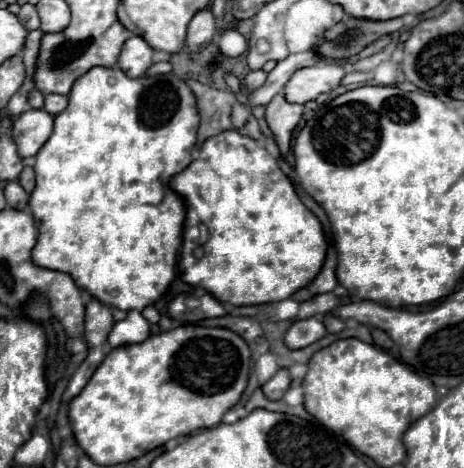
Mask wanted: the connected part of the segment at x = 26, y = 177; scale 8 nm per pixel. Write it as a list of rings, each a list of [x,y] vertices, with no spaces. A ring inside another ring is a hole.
[[[25,166],[25,168],[23,168],[23,172],[21,172],[21,176],[19,176],[19,184],[21,184],[29,194],[33,192],[33,188],[35,188],[35,172],[33,172],[31,166]]]

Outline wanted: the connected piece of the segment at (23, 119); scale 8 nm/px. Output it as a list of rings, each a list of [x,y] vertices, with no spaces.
[[[27,110],[13,124],[13,140],[21,158],[35,156],[51,136],[53,116],[45,110]]]

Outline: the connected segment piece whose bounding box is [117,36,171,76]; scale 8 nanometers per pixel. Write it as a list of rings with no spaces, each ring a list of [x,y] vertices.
[[[131,36],[121,50],[117,66],[127,72],[127,76],[143,76],[151,64],[168,61],[171,55],[153,50],[141,36]]]

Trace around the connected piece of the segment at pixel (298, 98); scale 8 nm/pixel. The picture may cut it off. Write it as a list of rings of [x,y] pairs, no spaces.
[[[315,64],[297,70],[283,88],[285,100],[291,104],[305,104],[315,100],[319,94],[339,86],[345,76],[345,68],[337,64]]]

